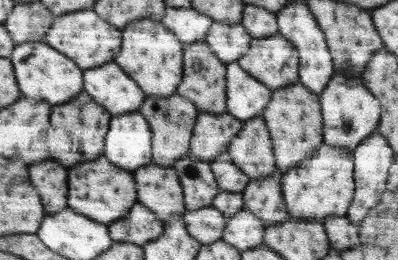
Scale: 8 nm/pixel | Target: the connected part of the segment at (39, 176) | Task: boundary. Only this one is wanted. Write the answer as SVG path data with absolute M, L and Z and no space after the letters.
M51 161L31 165L31 183L35 183L35 187L39 187L39 195L43 195L47 215L69 206L69 170L63 165Z

